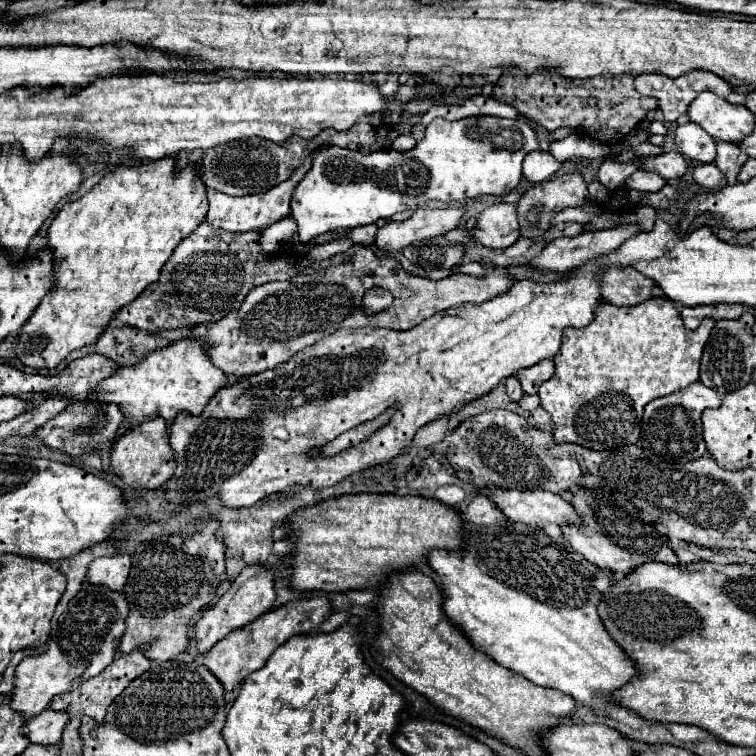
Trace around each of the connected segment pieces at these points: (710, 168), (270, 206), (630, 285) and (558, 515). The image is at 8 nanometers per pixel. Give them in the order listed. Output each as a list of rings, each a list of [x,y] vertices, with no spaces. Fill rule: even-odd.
[[[699,163],[693,169],[693,179],[707,191],[717,191],[723,187],[723,175],[721,171],[715,167],[715,163]]]
[[[311,157],[301,165],[301,169],[297,169],[285,183],[279,183],[275,187],[271,187],[269,191],[263,193],[255,193],[255,195],[243,195],[243,197],[231,197],[231,195],[221,195],[213,189],[207,191],[209,197],[209,211],[207,211],[207,223],[213,227],[221,227],[225,231],[233,231],[233,233],[245,233],[245,231],[259,231],[265,229],[273,223],[277,223],[279,219],[289,217],[291,209],[289,209],[289,199],[293,195],[293,183],[297,183],[297,179],[301,179],[301,175],[305,175],[305,171],[309,169]]]
[[[609,267],[603,275],[601,291],[605,301],[617,307],[633,307],[653,297],[653,289],[645,287],[645,275],[631,267]]]
[[[493,489],[489,497],[511,519],[531,527],[543,527],[545,523],[581,525],[581,515],[575,507],[559,495],[547,491],[501,491]]]

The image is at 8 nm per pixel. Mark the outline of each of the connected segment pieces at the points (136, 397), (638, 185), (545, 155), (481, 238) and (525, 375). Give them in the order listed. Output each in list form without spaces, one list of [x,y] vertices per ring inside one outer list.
[[[183,339],[165,349],[149,353],[139,365],[123,367],[117,371],[117,375],[105,379],[95,393],[99,403],[119,403],[123,413],[137,421],[163,417],[167,423],[171,423],[179,411],[201,413],[213,391],[229,383],[231,379],[209,361],[205,355],[205,345],[199,339]]]
[[[643,169],[635,171],[635,173],[625,181],[625,185],[627,185],[629,189],[635,189],[635,191],[659,191],[665,183],[667,183],[667,181],[665,181],[661,175],[649,173],[649,171],[643,171]]]
[[[549,151],[529,153],[525,157],[525,161],[523,161],[523,173],[533,183],[539,183],[539,181],[549,179],[559,167],[561,167],[561,163]]]
[[[497,203],[479,217],[473,239],[489,249],[505,249],[519,239],[519,223],[513,203]]]
[[[543,359],[543,361],[539,361],[539,363],[533,365],[533,367],[521,369],[521,371],[517,373],[517,379],[521,381],[521,387],[523,387],[525,393],[535,393],[537,387],[539,387],[543,381],[547,381],[547,379],[553,377],[553,373],[555,373],[553,361],[551,361],[551,359]]]

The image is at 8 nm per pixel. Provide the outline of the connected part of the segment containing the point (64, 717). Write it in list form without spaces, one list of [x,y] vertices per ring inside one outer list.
[[[43,709],[39,715],[31,717],[23,725],[23,733],[29,737],[31,743],[61,743],[61,733],[69,723],[69,713]]]

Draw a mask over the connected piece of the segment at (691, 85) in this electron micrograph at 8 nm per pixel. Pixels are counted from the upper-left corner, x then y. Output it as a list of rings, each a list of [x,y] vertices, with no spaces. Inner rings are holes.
[[[689,71],[681,77],[667,77],[657,73],[645,73],[635,77],[635,89],[643,95],[659,99],[659,109],[665,115],[665,121],[677,121],[687,113],[689,103],[701,93],[711,91],[719,97],[733,95],[733,85],[711,71]]]

